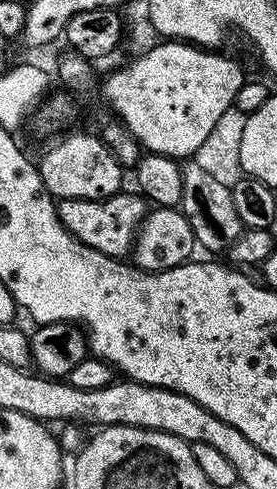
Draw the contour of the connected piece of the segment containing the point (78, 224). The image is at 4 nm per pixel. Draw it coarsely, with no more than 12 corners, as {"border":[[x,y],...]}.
{"border":[[140,193],[62,198],[57,215],[83,245],[132,251],[147,213]]}

